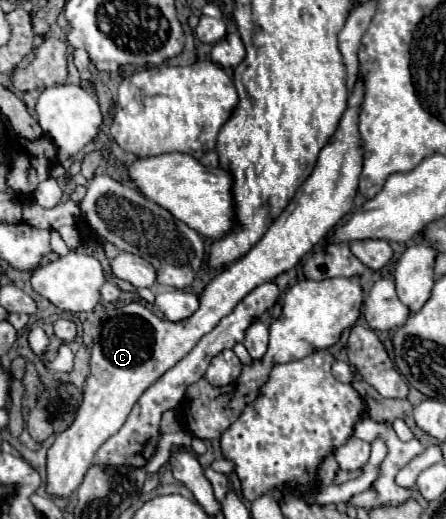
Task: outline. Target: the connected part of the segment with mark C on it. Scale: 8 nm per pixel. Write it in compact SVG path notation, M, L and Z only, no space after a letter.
M358 71L356 85L348 95L348 107L342 113L336 133L328 145L322 147L318 163L310 177L300 185L294 199L280 213L280 217L268 227L264 237L238 261L220 271L206 283L198 295L200 307L184 321L172 323L156 317L142 303L130 303L108 315L96 329L90 375L84 383L84 401L78 409L74 423L56 435L54 445L46 455L46 493L52 497L72 497L80 487L84 473L94 461L102 443L112 437L126 421L132 405L140 399L140 393L156 383L172 365L176 365L192 347L210 333L222 317L230 315L234 307L258 285L274 281L282 273L290 271L306 253L310 253L334 225L352 211L352 203L358 191L358 177L362 171L362 141L358 133L358 113L364 99L364 79Z

